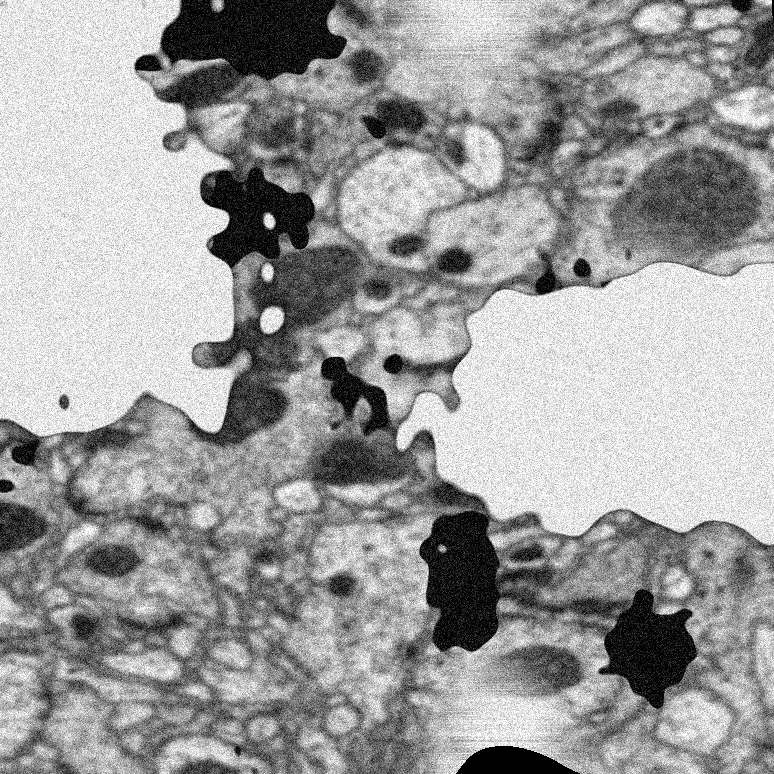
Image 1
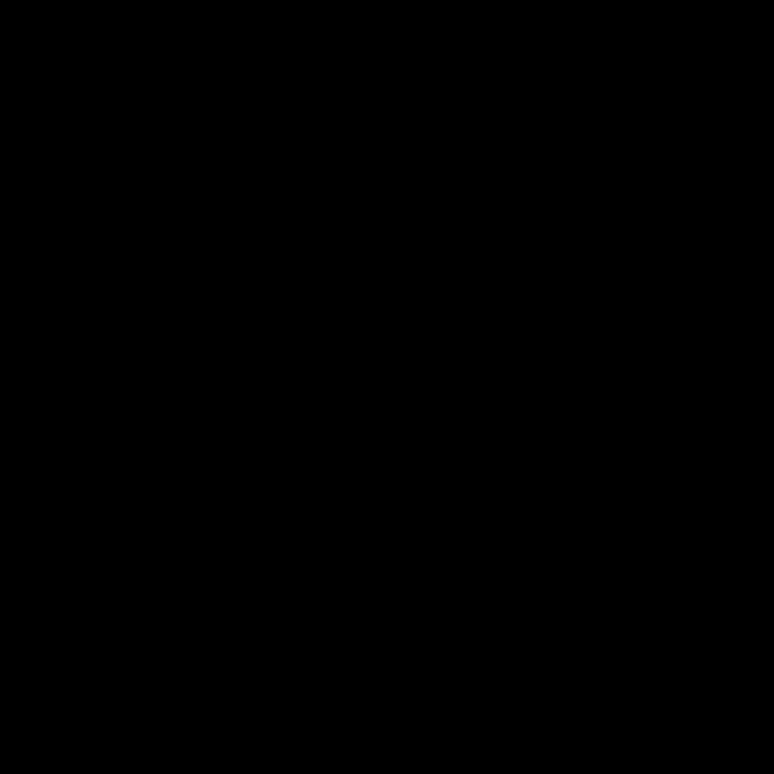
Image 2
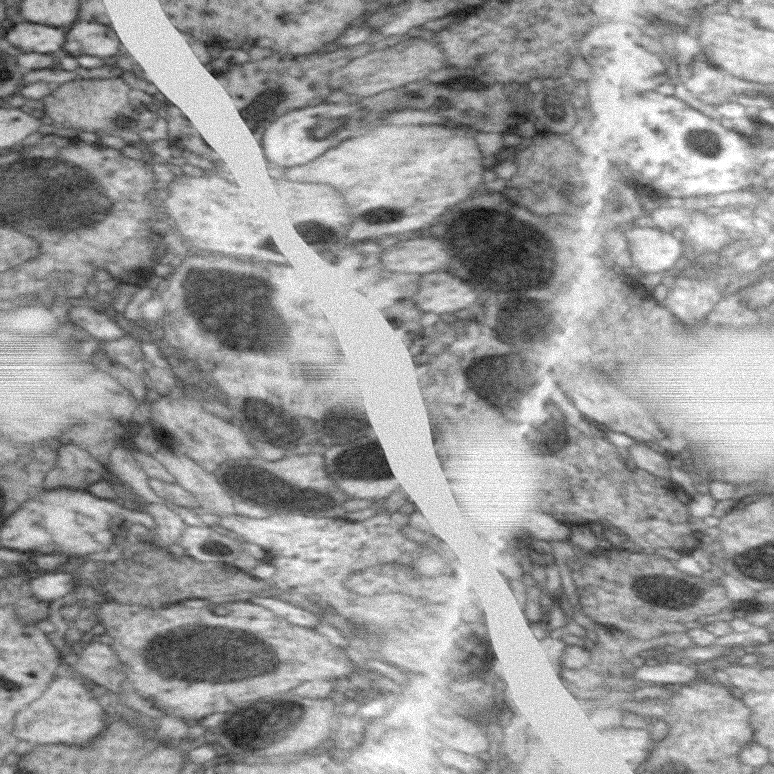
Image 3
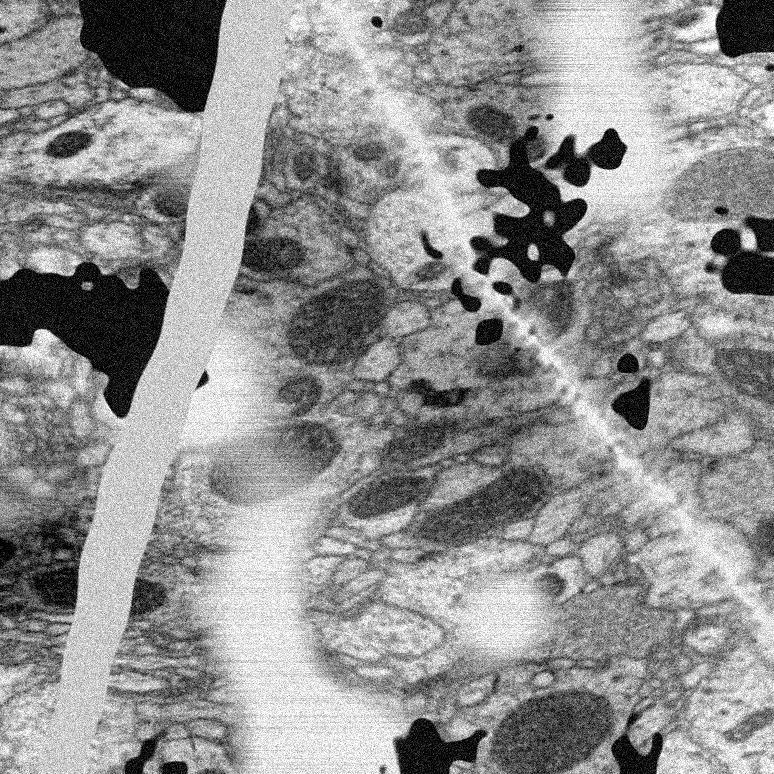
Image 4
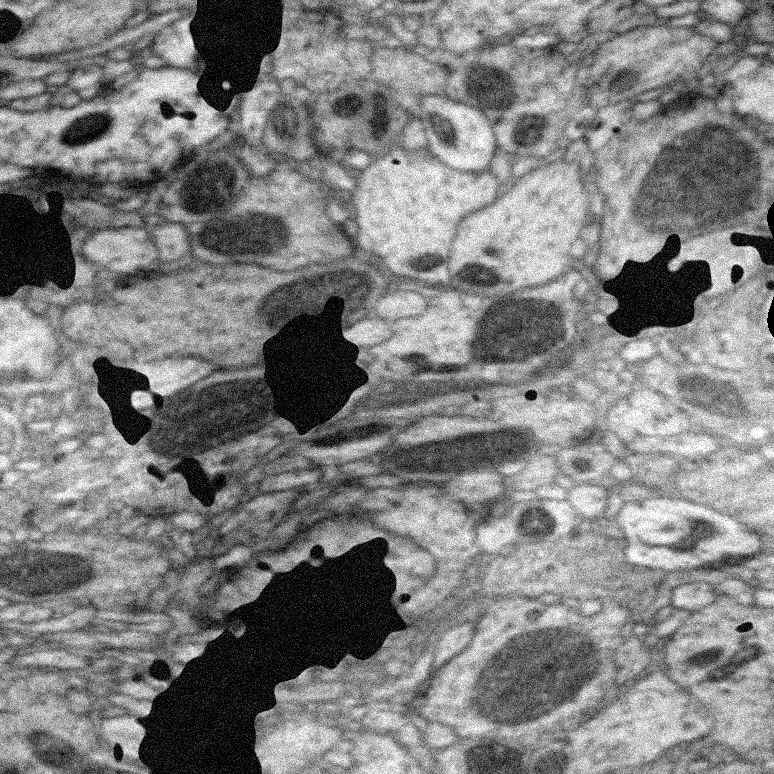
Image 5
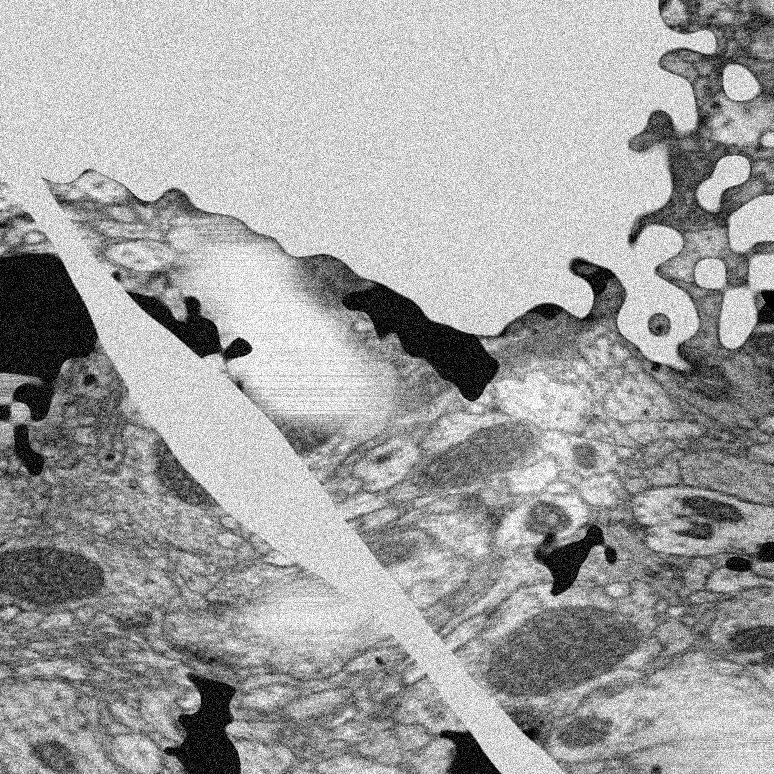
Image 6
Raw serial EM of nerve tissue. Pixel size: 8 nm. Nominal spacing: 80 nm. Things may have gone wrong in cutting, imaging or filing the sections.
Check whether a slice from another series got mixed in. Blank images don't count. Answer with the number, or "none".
none

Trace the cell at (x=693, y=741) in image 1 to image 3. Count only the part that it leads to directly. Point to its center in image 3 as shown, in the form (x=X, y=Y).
(x=66, y=715)

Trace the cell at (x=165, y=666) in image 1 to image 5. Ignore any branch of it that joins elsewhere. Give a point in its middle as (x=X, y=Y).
(x=60, y=659)

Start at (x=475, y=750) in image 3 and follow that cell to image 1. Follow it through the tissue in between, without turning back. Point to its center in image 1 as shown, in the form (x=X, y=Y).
(x=340, y=721)

